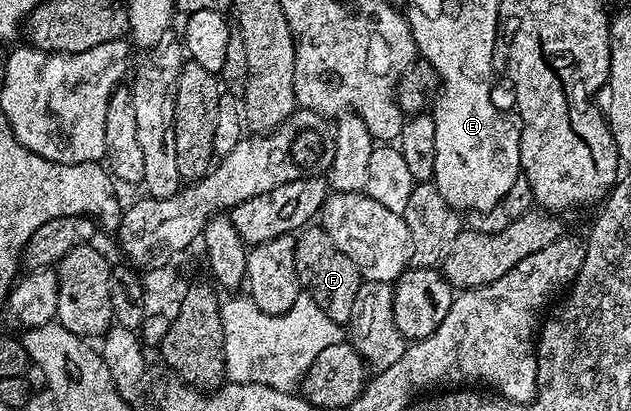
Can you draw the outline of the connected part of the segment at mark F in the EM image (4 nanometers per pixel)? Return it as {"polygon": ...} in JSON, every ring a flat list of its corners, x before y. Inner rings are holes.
{"polygon":[[307,225,301,228,294,241,294,252,296,253,298,281,304,288,305,294,310,295,312,301,316,301,316,305,320,305,320,309,324,309,324,313,328,313,328,317,332,317,332,321,336,321,339,325,349,324,356,293,364,281,362,274,358,271,358,266,348,257,344,257,344,253,340,253,340,249,336,249,336,241,332,241,332,237,328,237,328,233,321,225]]}

